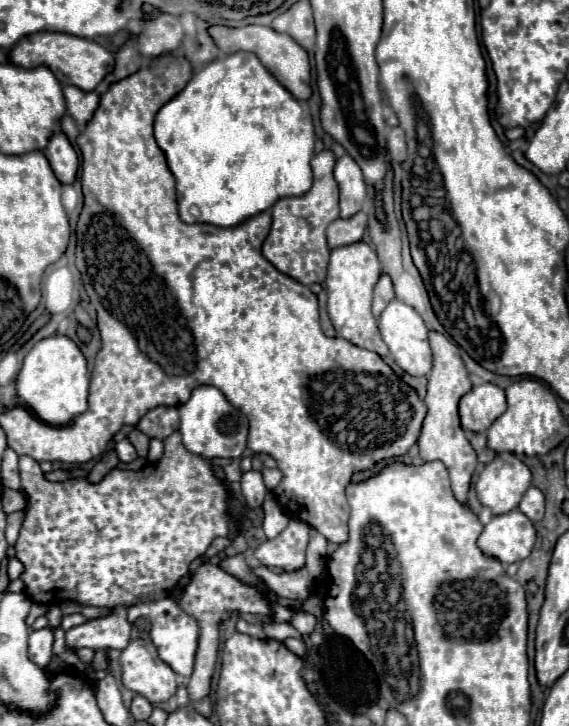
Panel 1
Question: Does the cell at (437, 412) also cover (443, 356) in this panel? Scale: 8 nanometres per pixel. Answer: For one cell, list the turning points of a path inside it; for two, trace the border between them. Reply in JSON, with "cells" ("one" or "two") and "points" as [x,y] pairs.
{"cells":"one","points":[[438,365]]}

